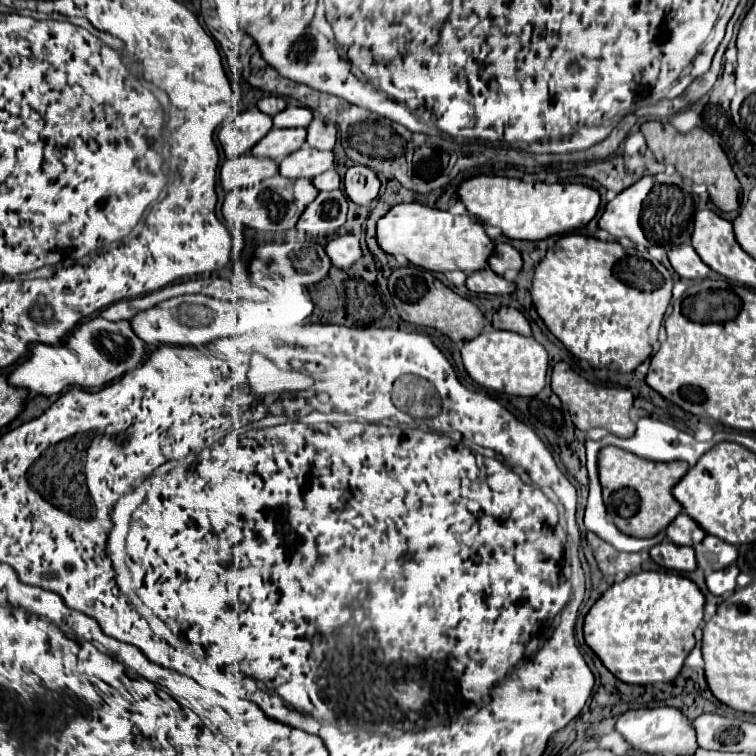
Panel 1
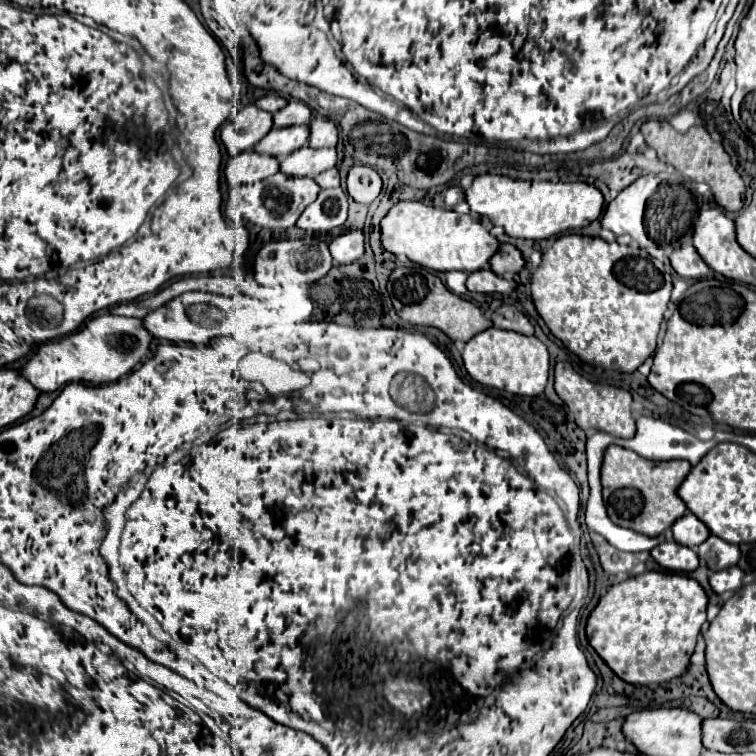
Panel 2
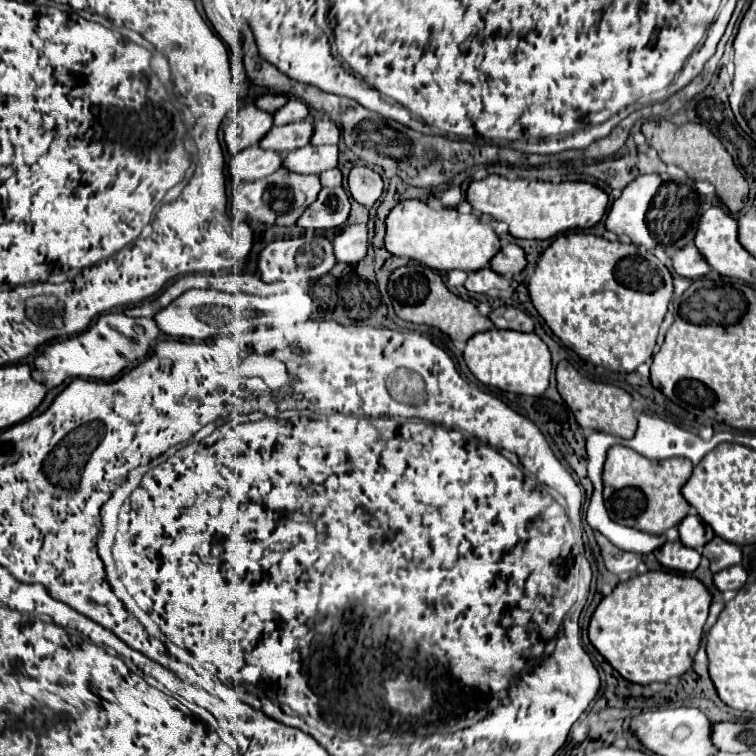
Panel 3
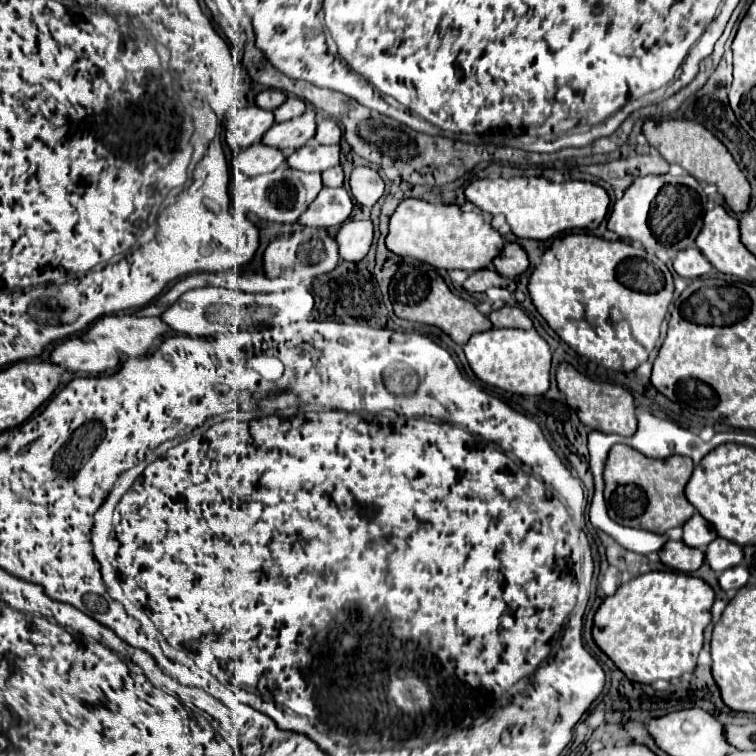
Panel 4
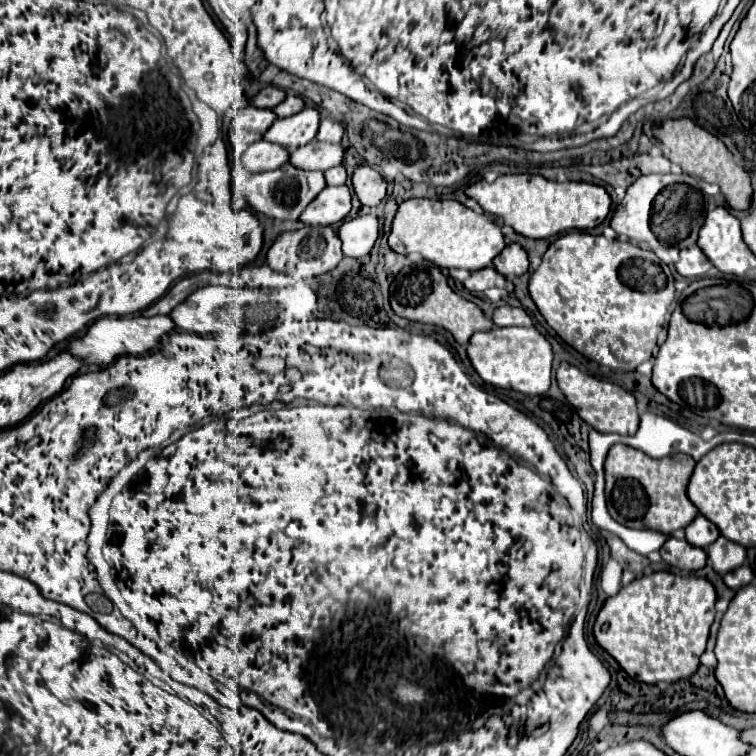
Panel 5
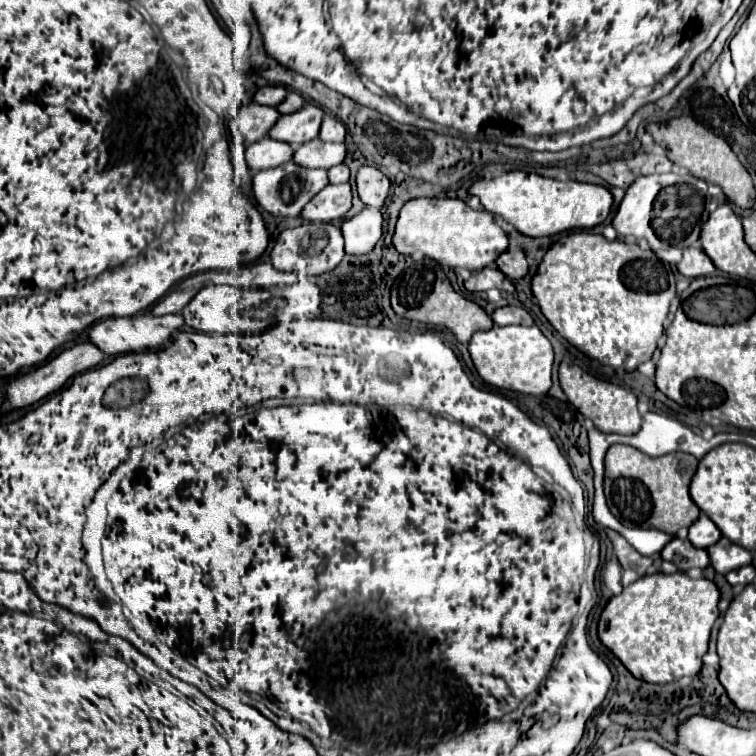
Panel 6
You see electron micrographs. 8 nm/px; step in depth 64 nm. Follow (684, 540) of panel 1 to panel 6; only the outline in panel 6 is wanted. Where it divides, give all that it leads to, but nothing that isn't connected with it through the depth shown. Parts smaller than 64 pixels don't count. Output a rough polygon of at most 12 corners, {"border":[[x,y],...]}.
{"border":[[706,514],[690,526],[688,540],[710,548],[722,534]]}

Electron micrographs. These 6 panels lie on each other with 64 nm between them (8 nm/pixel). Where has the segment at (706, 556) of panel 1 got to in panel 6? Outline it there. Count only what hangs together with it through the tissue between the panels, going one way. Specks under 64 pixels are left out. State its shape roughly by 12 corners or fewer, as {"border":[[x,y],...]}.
{"border":[[720,538],[708,548],[718,574],[748,566],[752,554]]}

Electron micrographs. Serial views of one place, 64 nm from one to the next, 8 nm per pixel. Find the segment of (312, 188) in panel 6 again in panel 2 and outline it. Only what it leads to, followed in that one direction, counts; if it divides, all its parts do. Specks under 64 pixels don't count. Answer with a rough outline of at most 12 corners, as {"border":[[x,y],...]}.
{"border":[[270,178],[232,188],[236,224],[286,230],[316,200],[314,178]]}

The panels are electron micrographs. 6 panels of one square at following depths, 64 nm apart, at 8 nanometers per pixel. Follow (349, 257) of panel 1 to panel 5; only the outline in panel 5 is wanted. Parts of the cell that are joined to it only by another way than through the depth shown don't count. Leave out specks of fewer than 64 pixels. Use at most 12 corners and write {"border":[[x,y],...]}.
{"border":[[376,212],[338,230],[344,256],[366,256],[378,240]]}

